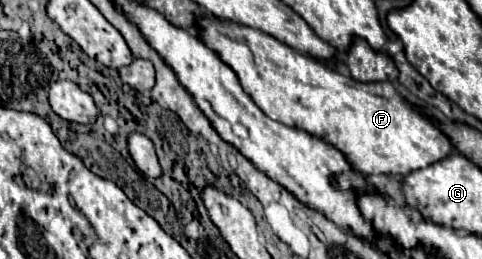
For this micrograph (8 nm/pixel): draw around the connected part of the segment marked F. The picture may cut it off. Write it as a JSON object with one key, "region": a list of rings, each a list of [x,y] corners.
{"region":[[[216,16],[196,18],[194,28],[200,40],[236,72],[242,88],[268,118],[332,144],[344,154],[348,164],[364,176],[404,176],[452,152],[450,140],[430,118],[414,112],[412,104],[398,94],[390,82],[358,82],[260,30]]]}

